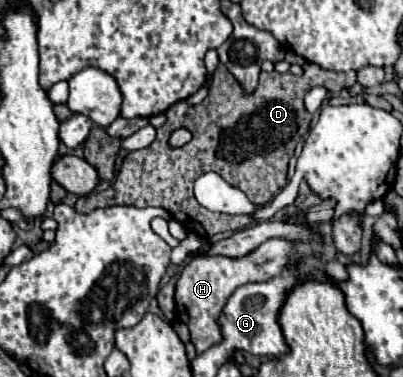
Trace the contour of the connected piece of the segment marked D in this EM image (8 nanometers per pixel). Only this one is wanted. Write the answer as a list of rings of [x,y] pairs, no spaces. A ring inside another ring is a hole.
[[[219,64],[215,78],[209,88],[209,96],[197,104],[189,106],[185,100],[173,104],[165,112],[167,122],[157,130],[157,138],[151,146],[143,150],[129,152],[119,168],[115,182],[103,190],[81,196],[75,202],[77,212],[91,212],[93,208],[105,208],[109,204],[133,204],[137,208],[161,206],[173,218],[177,218],[183,228],[195,232],[203,238],[213,238],[225,232],[237,232],[253,224],[249,216],[231,216],[221,212],[211,212],[203,208],[193,196],[193,182],[205,172],[219,172],[229,184],[241,188],[255,206],[267,204],[277,190],[287,184],[287,164],[301,142],[303,134],[309,130],[311,114],[303,108],[303,96],[307,90],[325,84],[349,84],[357,82],[357,72],[331,72],[317,64],[305,64],[303,76],[293,76],[291,72],[261,72],[259,88],[253,94],[245,94],[231,72]],[[229,98],[235,108],[231,114],[217,114],[217,104]],[[189,128],[193,140],[183,148],[169,148],[167,140],[173,130]]]

